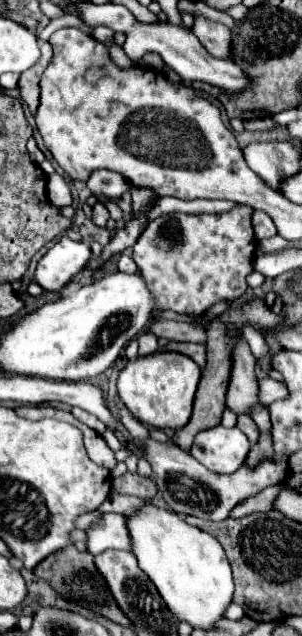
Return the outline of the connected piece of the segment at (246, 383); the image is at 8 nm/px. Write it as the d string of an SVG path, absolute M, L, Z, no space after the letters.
M238 338L234 346L232 376L230 376L230 386L226 394L226 406L238 416L250 414L252 404L260 404L254 366L256 366L256 358L252 356L246 340Z

